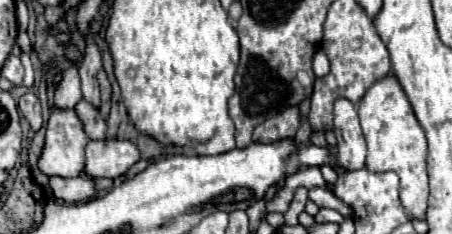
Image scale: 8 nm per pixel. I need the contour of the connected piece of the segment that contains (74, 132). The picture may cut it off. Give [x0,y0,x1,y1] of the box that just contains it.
[38,110,88,178]

